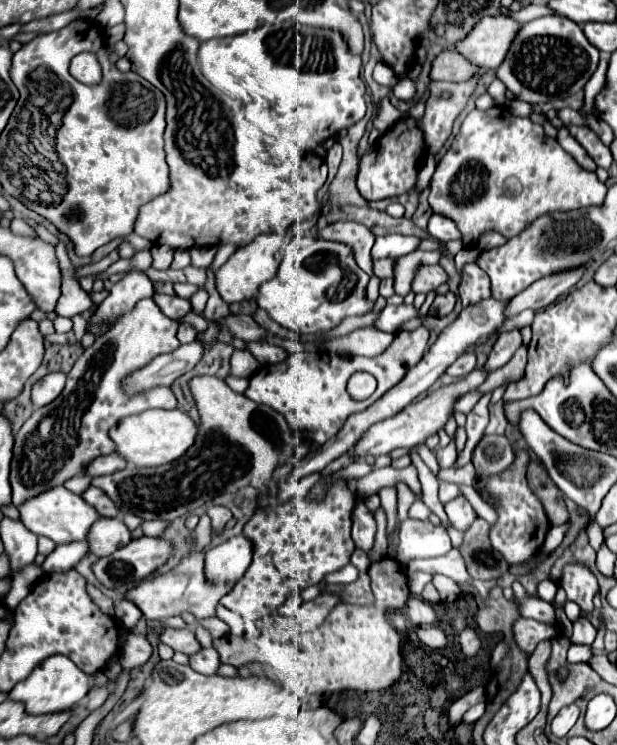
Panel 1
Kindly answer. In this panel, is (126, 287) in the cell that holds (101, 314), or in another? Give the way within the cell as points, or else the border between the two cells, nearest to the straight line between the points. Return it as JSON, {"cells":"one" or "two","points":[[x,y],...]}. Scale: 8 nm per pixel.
{"cells":"one","points":[[106,308]]}

